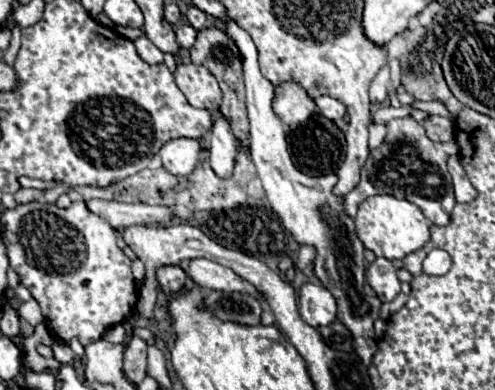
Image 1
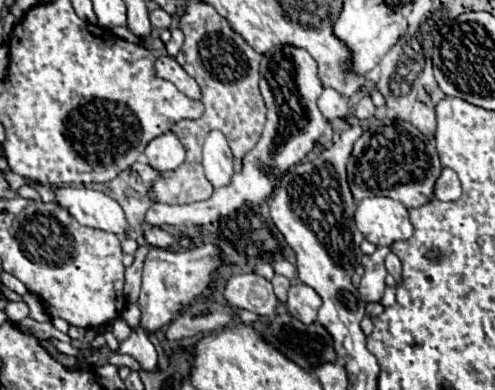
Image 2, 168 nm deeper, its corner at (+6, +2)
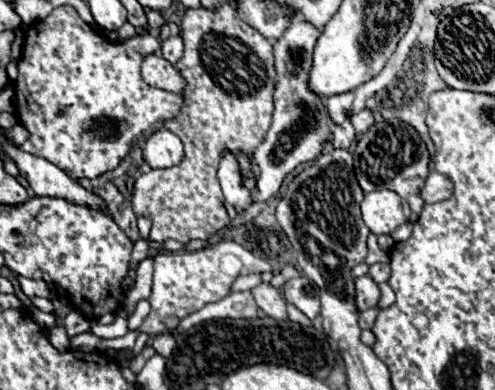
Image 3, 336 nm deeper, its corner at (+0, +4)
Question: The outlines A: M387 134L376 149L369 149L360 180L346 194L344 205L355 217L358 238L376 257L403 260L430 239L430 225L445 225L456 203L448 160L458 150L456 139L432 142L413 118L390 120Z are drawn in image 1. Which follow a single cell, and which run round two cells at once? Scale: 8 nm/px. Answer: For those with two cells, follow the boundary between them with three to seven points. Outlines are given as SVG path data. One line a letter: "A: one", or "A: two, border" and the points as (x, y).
A: two, border (355, 216), (357, 207), (368, 196), (387, 193), (411, 201), (431, 223)

